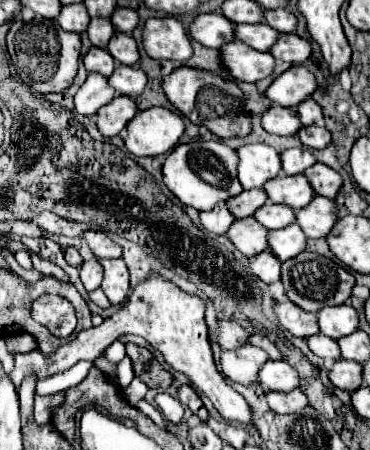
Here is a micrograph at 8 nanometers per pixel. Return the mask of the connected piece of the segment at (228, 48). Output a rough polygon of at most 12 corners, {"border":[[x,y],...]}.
{"border":[[242,41],[222,45],[234,81],[256,83],[274,73],[276,59]]}

